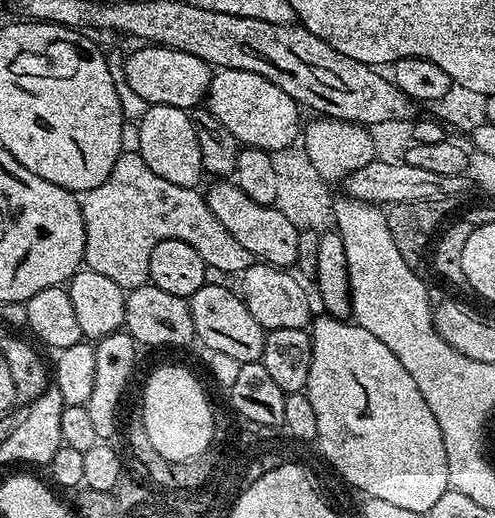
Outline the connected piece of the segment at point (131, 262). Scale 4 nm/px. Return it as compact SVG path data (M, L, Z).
M123 152L108 178L100 186L92 190L81 193L80 203L84 214L84 230L86 231L86 259L85 267L96 274L104 274L104 278L112 278L124 290L139 288L141 284L147 283L150 279L148 262L152 258L152 250L160 246L160 242L165 240L179 240L188 242L200 258L204 258L207 268L224 270L241 274L250 269L255 263L254 256L224 230L224 222L212 214L212 210L206 204L206 197L197 187L185 188L184 186L172 186L165 178L160 178L160 174L155 174L153 170L148 170L144 158L138 153Z

